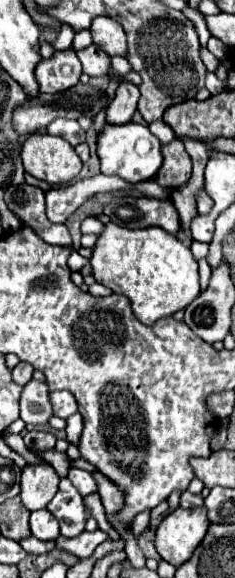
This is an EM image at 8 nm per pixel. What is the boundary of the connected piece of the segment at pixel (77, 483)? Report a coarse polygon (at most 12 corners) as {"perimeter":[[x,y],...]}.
{"perimeter":[[71,467],[67,477],[81,495],[97,491],[93,475]]}

